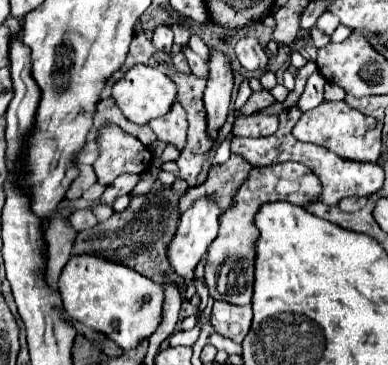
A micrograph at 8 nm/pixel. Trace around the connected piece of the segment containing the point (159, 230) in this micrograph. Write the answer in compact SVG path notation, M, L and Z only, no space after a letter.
M182 178L174 180L174 186L170 188L160 188L156 186L150 190L148 196L132 196L130 206L124 212L114 212L108 220L96 224L92 230L80 232L72 244L72 256L82 256L82 254L94 254L98 258L124 264L142 276L150 278L152 282L160 284L160 278L164 274L172 276L172 282L178 284L176 276L172 274L172 268L168 266L166 260L166 246L170 244L176 226L178 226L178 198L186 192L188 184Z

